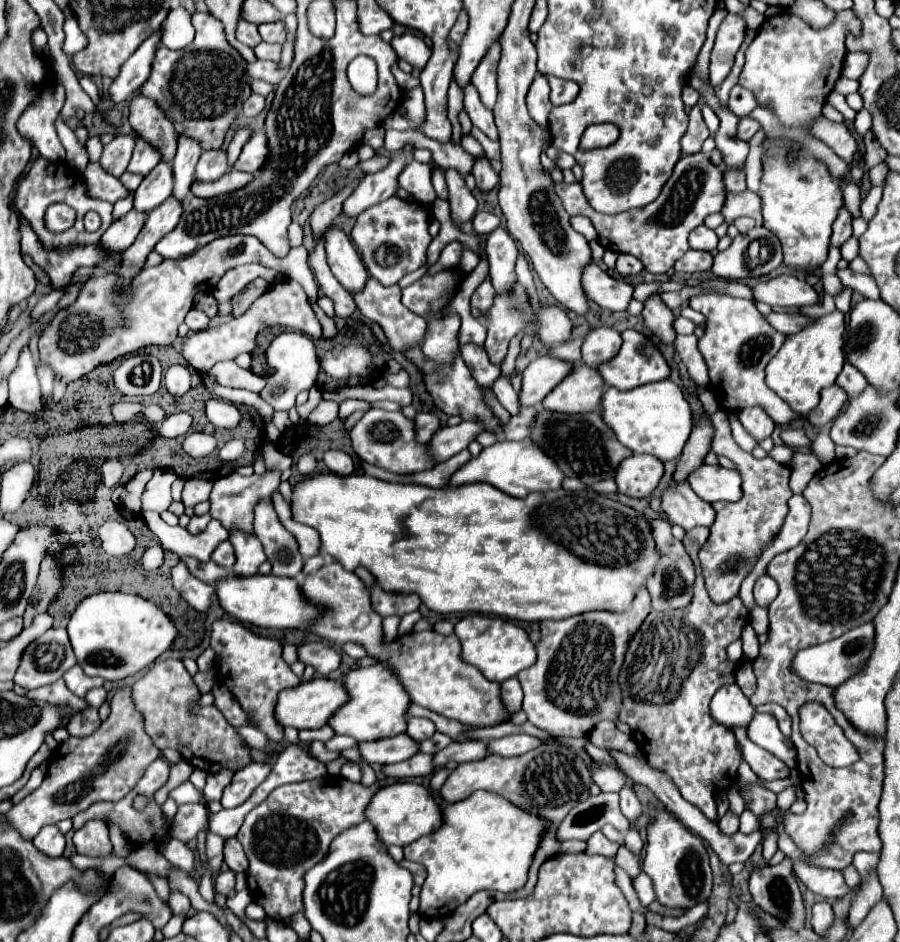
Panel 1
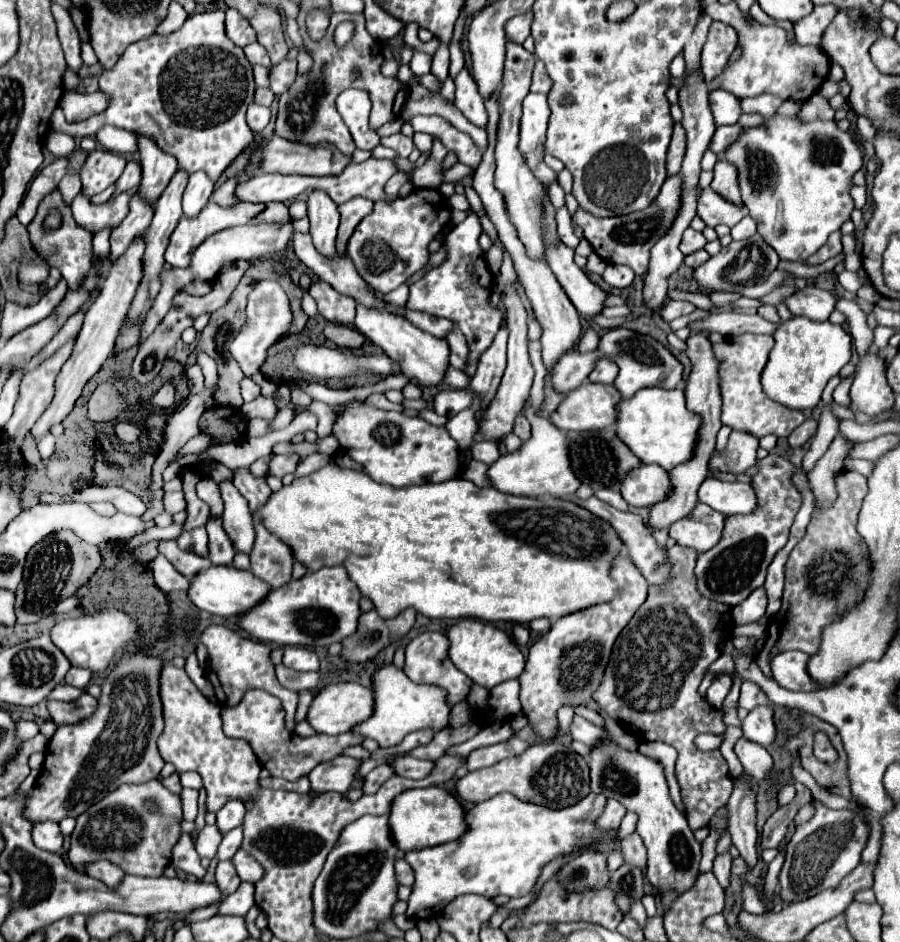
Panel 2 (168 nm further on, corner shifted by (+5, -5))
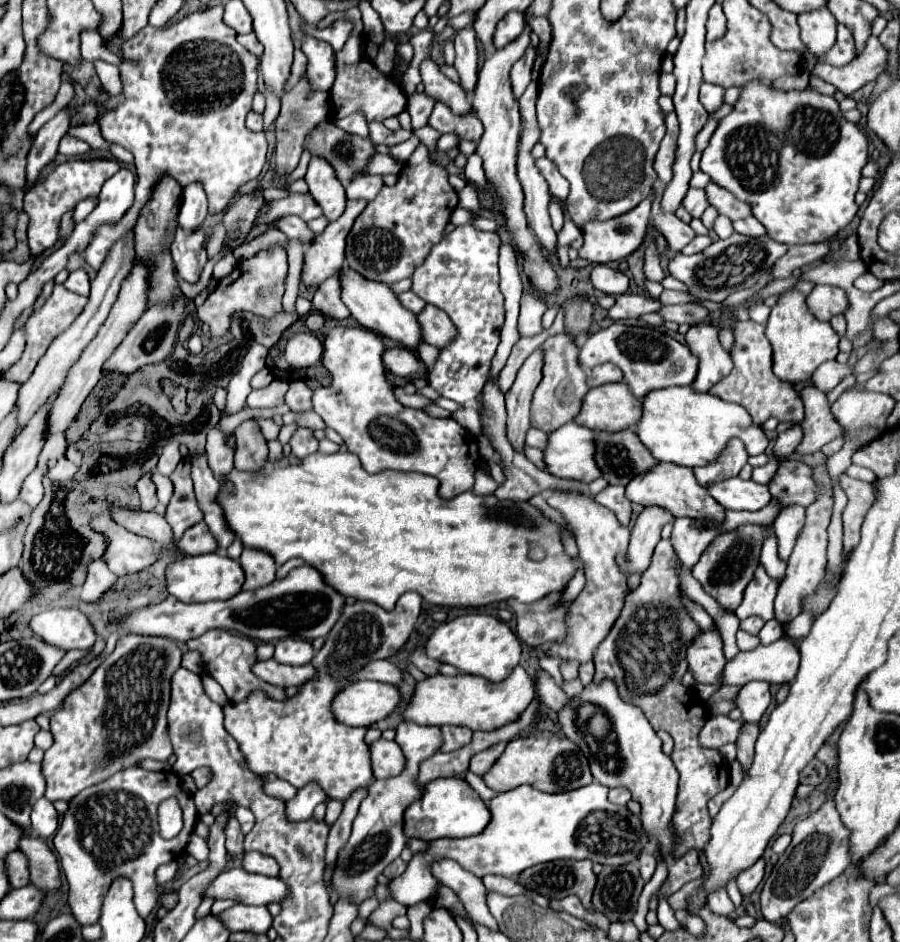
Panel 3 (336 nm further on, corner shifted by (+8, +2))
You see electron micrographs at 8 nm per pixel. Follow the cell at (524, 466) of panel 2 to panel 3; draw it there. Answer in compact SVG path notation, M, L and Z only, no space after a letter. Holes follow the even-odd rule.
M573 421L547 433L547 447L543 449L543 463L555 477L591 483L599 477L595 469L595 431L579 427Z

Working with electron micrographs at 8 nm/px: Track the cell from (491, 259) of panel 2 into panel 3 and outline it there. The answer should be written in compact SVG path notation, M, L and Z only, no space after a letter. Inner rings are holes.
M475 153L467 159L467 165L465 165L465 179L475 183L481 191L489 191L489 183L485 179L485 173L483 173L483 161L481 157L477 157Z

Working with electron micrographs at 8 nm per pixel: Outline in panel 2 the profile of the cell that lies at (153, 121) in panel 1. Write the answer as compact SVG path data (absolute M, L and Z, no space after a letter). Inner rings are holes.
M138 138L138 150L140 150L140 166L142 166L142 182L138 188L140 200L146 204L156 204L158 196L166 190L170 178L176 174L178 164L174 162L174 156L168 156L162 152L152 140Z

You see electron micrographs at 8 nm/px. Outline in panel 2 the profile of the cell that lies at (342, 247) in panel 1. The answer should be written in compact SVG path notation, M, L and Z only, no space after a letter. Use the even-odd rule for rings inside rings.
M312 190L308 196L308 218L310 218L310 234L314 240L314 246L330 258L338 258L336 252L336 230L340 222L338 206L326 192Z

